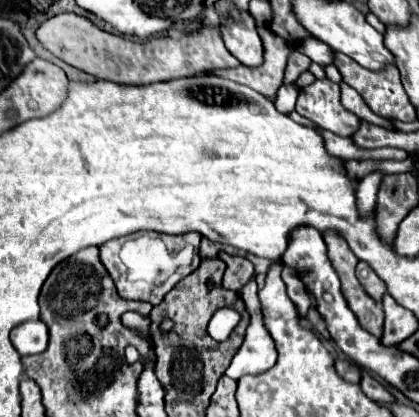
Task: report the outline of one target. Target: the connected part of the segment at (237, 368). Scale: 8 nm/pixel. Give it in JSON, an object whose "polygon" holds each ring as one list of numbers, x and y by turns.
{"polygon":[[252,279,242,291,240,291,246,307,250,309,250,325,246,329,246,339,238,353,234,355,226,375,230,379,240,379,244,375,258,375,268,371,276,363,276,349,274,341,264,325,262,313,260,313,260,301,258,301,258,289,256,281]]}

